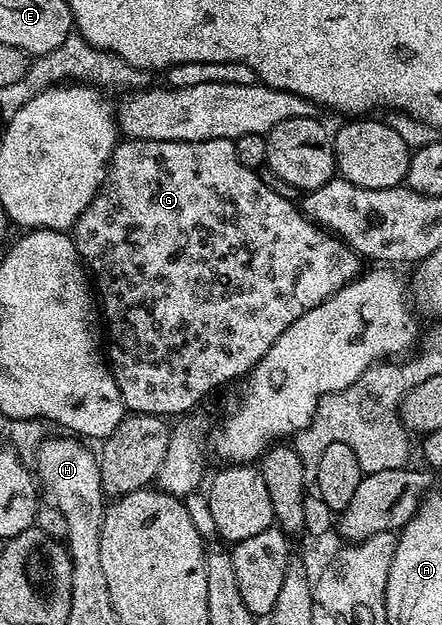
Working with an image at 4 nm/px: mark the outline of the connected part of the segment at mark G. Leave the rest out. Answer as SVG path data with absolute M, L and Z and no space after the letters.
M125 139L118 142L117 148L113 151L112 157L109 159L109 170L105 172L105 180L101 182L101 187L97 191L97 195L89 205L82 211L82 215L78 217L76 223L71 228L73 244L77 246L77 251L87 268L88 274L91 276L92 282L95 284L95 295L99 300L100 310L103 312L103 327L107 332L107 362L113 372L115 381L119 385L119 393L123 397L126 408L130 412L138 415L159 415L162 417L184 416L186 413L192 412L216 387L221 387L224 383L229 383L232 379L248 376L252 372L254 365L260 361L267 353L267 349L271 349L271 345L279 338L283 332L288 329L295 321L299 321L299 317L303 317L303 313L307 313L315 305L319 305L323 301L327 301L327 297L331 297L339 289L343 289L343 285L347 285L363 271L363 260L357 252L335 235L329 234L323 227L311 222L304 211L300 210L298 204L294 200L280 196L279 193L272 190L267 183L264 182L254 168L243 165L243 161L239 161L239 153L237 152L236 142L232 139L212 139L211 141L151 141L150 139Z

